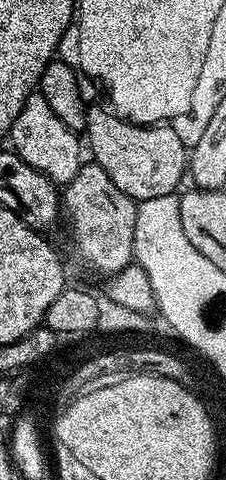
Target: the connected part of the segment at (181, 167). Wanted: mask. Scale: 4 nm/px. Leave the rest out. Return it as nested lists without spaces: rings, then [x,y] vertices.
[[[93,104],[88,107],[85,115],[84,133],[89,134],[89,142],[87,138],[87,150],[91,153],[92,161],[99,164],[99,168],[103,168],[103,172],[107,172],[107,176],[111,176],[111,180],[117,187],[119,192],[123,192],[127,196],[131,196],[134,202],[139,203],[143,200],[155,200],[155,196],[167,196],[174,193],[187,174],[187,142],[184,138],[178,138],[174,133],[170,133],[166,124],[152,125],[149,128],[140,130],[133,123],[123,124],[122,120],[114,117],[105,117],[100,105]]]

